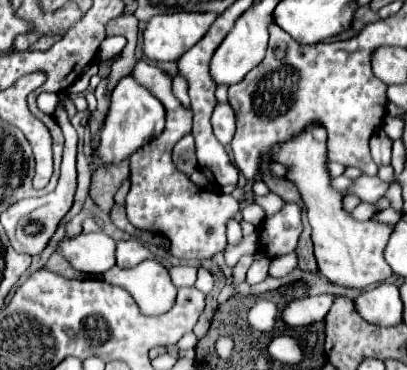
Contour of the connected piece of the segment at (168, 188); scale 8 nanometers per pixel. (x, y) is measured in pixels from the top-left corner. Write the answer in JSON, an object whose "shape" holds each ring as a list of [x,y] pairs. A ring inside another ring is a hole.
{"shape":[[[136,61],[130,75],[136,75],[134,79],[148,91],[160,93],[160,103],[166,109],[166,129],[162,131],[160,137],[154,139],[154,143],[148,143],[148,147],[142,147],[130,159],[130,183],[132,185],[126,197],[128,221],[134,227],[168,237],[172,243],[172,255],[178,259],[208,259],[226,247],[228,219],[240,213],[245,221],[257,227],[263,222],[265,212],[255,203],[250,204],[249,209],[240,209],[234,197],[228,197],[226,193],[208,193],[206,189],[194,185],[184,173],[180,173],[174,167],[170,153],[172,153],[174,143],[182,139],[186,133],[190,133],[192,111],[180,105],[180,101],[172,93],[172,79],[166,77],[164,71],[160,71],[158,67],[146,61]]]}

